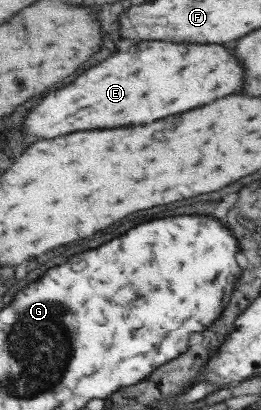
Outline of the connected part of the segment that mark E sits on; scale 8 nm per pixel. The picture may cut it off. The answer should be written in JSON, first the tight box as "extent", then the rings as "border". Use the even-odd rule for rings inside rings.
{"extent":[23,42,243,138],"border":[[[137,42],[129,46],[125,52],[109,56],[107,60],[99,62],[99,66],[89,68],[83,76],[75,78],[67,88],[51,92],[35,106],[33,112],[25,114],[23,120],[23,134],[37,136],[37,138],[55,138],[77,130],[91,130],[91,128],[117,128],[127,124],[147,124],[177,112],[185,112],[197,106],[203,106],[215,98],[227,96],[237,92],[243,84],[243,68],[233,56],[233,50],[221,44],[175,44],[175,42]]]}

